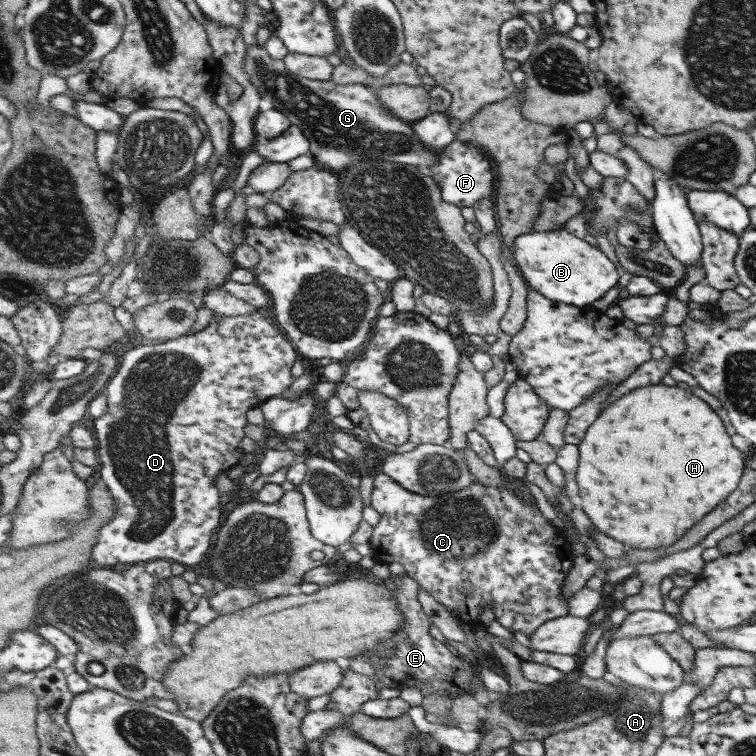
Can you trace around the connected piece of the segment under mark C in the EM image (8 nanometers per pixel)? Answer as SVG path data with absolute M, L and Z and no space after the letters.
M382 470L374 472L373 479L374 490L371 494L370 504L372 508L375 508L377 512L382 514L381 522L374 527L369 542L372 546L370 550L374 556L374 560L379 564L389 565L396 562L403 565L408 576L417 581L421 588L430 592L431 596L441 601L459 618L460 622L477 630L479 628L485 629L480 616L485 606L493 605L497 618L502 625L505 625L513 632L522 632L530 638L544 622L559 618L560 616L569 615L569 598L564 597L562 590L577 556L573 554L572 541L568 539L568 535L561 528L555 528L553 524L549 523L549 520L539 512L534 498L527 501L527 499L519 497L519 493L513 491L513 489L507 489L507 487L487 487L481 482L478 482L478 480L469 489L465 488L461 491L436 494L429 497L428 495L416 494L413 491L406 490L405 487L400 486L391 476L384 474Z

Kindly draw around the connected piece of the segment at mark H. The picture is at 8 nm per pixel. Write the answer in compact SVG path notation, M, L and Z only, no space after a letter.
M657 383L631 390L601 412L587 432L578 445L581 508L593 525L631 549L669 546L735 490L745 469L747 456L731 446L719 416L703 399L676 385Z

